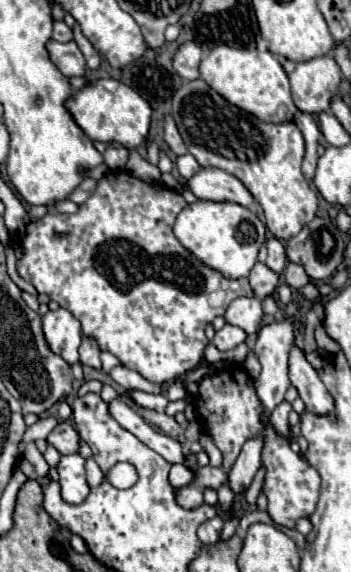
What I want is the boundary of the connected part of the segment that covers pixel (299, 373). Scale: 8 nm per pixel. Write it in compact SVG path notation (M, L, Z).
M297 345L289 349L289 379L291 385L299 391L299 397L305 401L307 411L333 411L333 397L327 393L317 371L311 367L311 363L305 359L305 353Z

